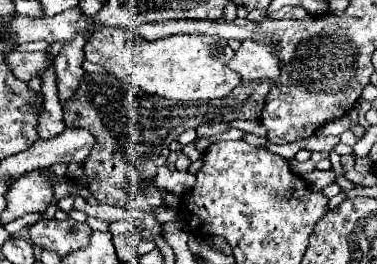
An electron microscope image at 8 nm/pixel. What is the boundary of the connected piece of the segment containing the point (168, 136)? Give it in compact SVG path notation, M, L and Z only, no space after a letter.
M85 74L75 94L63 102L63 118L67 128L91 130L97 138L91 154L87 154L87 160L83 162L89 192L99 200L99 204L153 212L163 204L161 188L155 186L155 158L161 150L177 140L187 128L197 128L199 124L233 122L237 118L259 120L271 86L273 82L243 82L223 100L171 102L135 90L109 74Z

